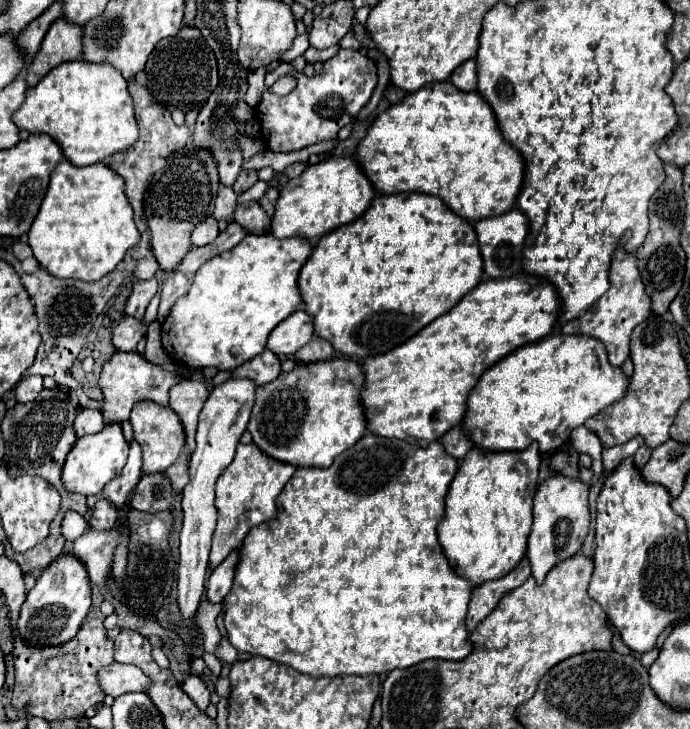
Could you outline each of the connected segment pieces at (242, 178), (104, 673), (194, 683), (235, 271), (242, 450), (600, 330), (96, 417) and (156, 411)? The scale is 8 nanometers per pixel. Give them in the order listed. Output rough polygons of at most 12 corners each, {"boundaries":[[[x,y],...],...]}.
{"boundaries":[[[242,170],[234,192],[242,194],[258,182],[258,170]],[[114,662],[100,670],[108,696],[148,692],[150,678],[138,668]],[[186,674],[182,690],[206,710],[210,704],[208,684]],[[248,234],[162,324],[190,368],[234,370],[302,306],[306,238]],[[238,444],[216,480],[214,568],[276,516],[296,466]],[[636,254],[612,258],[612,284],[564,334],[588,334],[620,366],[652,314]],[[84,408],[76,418],[78,438],[104,428],[100,410]],[[170,406],[132,408],[142,472],[164,472],[182,456],[186,432]]]}

